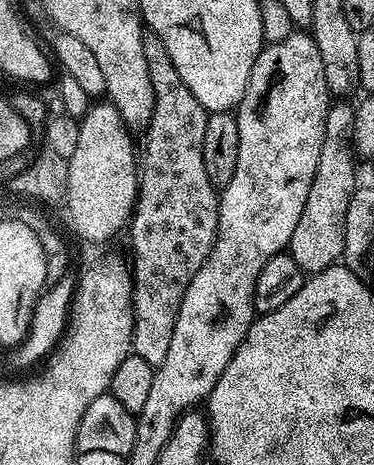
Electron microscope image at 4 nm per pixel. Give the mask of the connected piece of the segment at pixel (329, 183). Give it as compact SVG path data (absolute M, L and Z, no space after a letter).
M335 102L326 110L326 136L320 149L320 162L316 165L316 177L312 177L312 189L308 189L304 213L300 213L300 222L290 238L288 254L304 273L323 271L335 266L342 259L348 205L356 190L354 161L348 150L348 136L354 129L355 108L346 103L349 102Z

